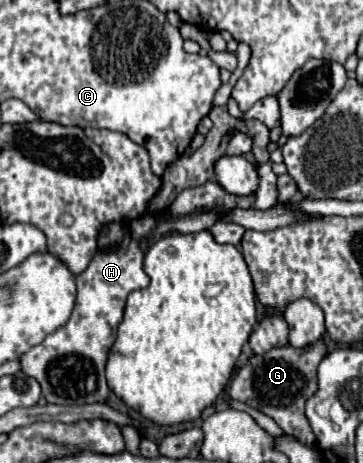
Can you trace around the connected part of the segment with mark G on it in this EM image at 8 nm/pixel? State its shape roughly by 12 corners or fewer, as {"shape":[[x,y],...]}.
{"shape":[[322,341],[252,355],[228,395],[314,447]]}

